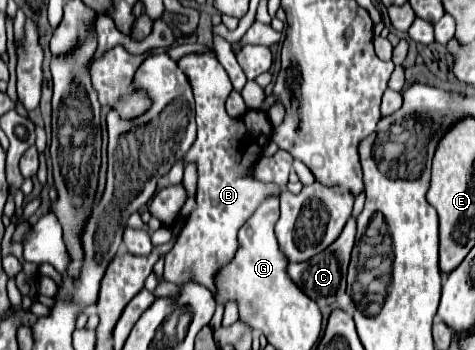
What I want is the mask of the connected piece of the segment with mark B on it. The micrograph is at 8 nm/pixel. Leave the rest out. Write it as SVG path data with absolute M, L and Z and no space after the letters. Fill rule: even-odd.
M208 47L204 53L190 53L178 59L178 67L190 81L196 99L196 123L198 137L184 157L184 165L194 163L198 169L198 191L196 207L188 215L174 247L166 253L164 279L186 285L190 281L204 285L214 291L216 271L228 263L236 253L236 233L248 221L248 217L266 201L270 195L280 195L282 187L272 183L262 183L254 179L252 171L262 157L264 147L272 139L272 123L264 111L246 111L242 117L230 117L226 113L226 99L232 91L230 77L220 65L216 51ZM252 125L264 125L264 129L254 135ZM222 221L222 223L210 223ZM214 225L214 227L210 227Z

